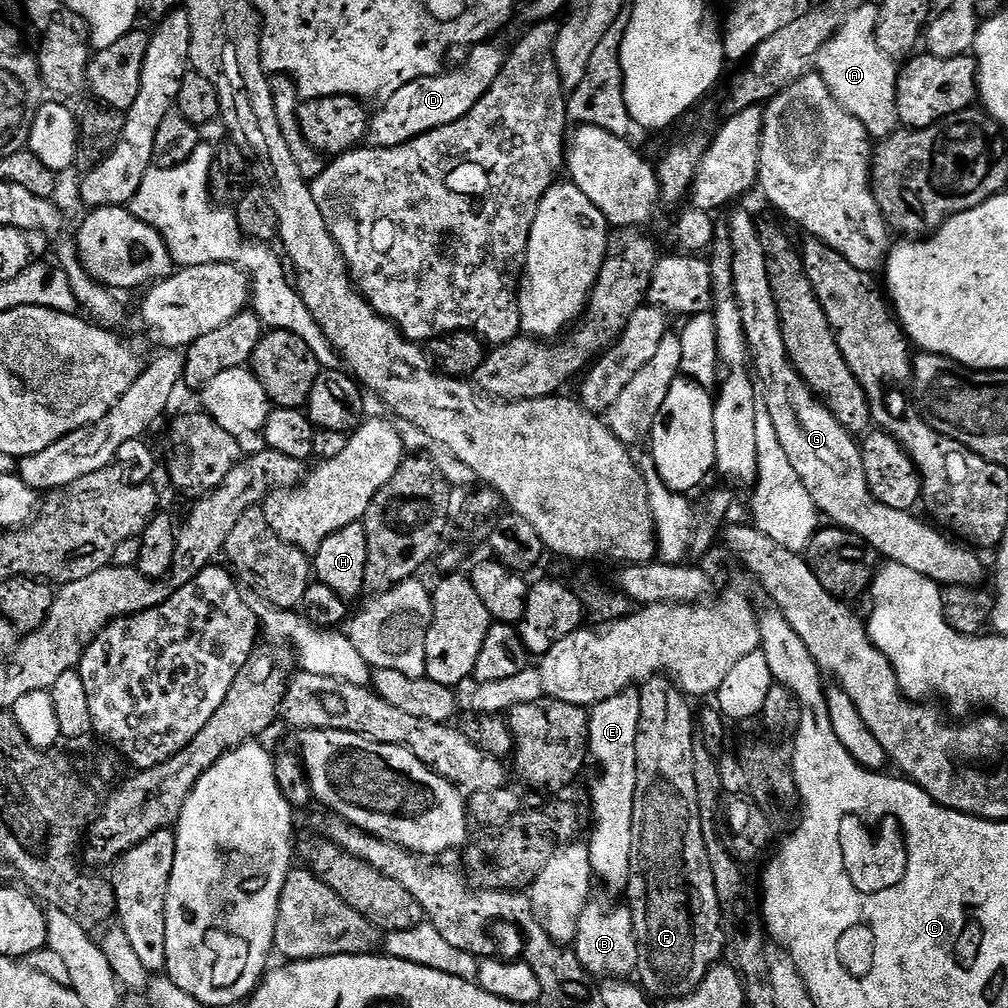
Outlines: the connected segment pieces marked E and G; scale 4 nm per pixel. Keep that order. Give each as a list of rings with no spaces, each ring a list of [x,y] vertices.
[[[636,690],[619,692],[614,698],[606,698],[600,704],[591,705],[588,713],[588,750],[596,759],[601,776],[592,788],[592,812],[596,815],[596,833],[587,841],[593,873],[600,876],[612,888],[627,889],[632,873],[632,843],[634,834],[634,794],[638,786],[638,722],[640,721],[640,693]]]
[[[736,212],[728,220],[726,239],[732,247],[732,292],[740,307],[742,326],[754,364],[756,360],[754,376],[763,389],[763,407],[774,422],[774,430],[778,430],[778,442],[782,442],[782,450],[786,450],[786,458],[790,458],[790,466],[798,470],[802,486],[810,490],[817,513],[824,518],[829,516],[835,527],[858,534],[870,542],[885,561],[910,566],[910,570],[918,570],[918,574],[936,584],[979,585],[983,581],[980,579],[984,576],[984,564],[971,547],[955,544],[950,537],[939,532],[940,528],[935,523],[919,520],[912,512],[894,510],[874,498],[866,482],[864,454],[857,437],[841,426],[835,414],[792,365],[780,329],[780,315],[770,286],[760,229],[761,225],[756,224],[748,212]]]

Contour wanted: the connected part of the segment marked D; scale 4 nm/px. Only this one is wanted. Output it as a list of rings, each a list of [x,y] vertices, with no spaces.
[[[481,42],[467,49],[468,57],[464,60],[461,68],[456,68],[453,72],[445,71],[443,74],[434,76],[423,76],[398,90],[387,93],[384,108],[371,113],[368,121],[368,133],[366,135],[366,144],[370,148],[393,148],[402,146],[422,134],[426,134],[435,128],[450,126],[450,122],[458,122],[466,114],[470,114],[472,107],[484,97],[484,91],[492,85],[492,79],[499,72],[500,67],[504,65],[506,55],[505,49],[500,49],[494,42]]]

